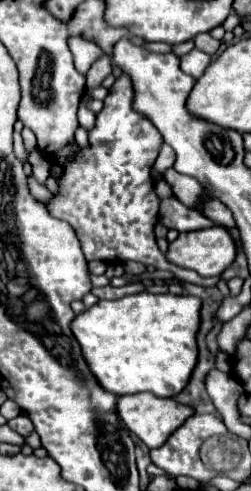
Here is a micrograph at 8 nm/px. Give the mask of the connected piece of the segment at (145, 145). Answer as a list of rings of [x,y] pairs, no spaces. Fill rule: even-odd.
[[[126,75],[118,77],[110,87],[88,141],[90,145],[80,149],[72,163],[64,165],[62,177],[58,179],[58,193],[44,203],[52,217],[68,221],[74,227],[86,261],[138,261],[172,271],[180,281],[204,287],[216,285],[216,277],[206,279],[194,271],[168,263],[156,245],[154,227],[158,223],[160,197],[154,191],[150,171],[164,139],[146,117],[132,109],[132,83]]]

